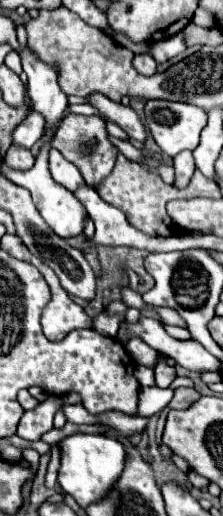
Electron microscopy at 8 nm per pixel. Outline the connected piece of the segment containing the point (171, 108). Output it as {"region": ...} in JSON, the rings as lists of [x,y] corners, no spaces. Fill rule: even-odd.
{"region":[[[148,100],[144,116],[156,144],[172,158],[182,150],[194,150],[206,126],[206,112],[184,102]]]}

